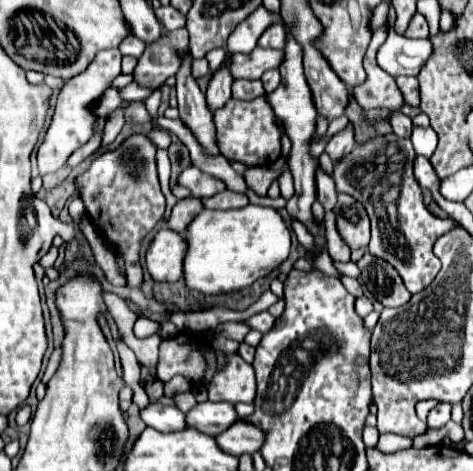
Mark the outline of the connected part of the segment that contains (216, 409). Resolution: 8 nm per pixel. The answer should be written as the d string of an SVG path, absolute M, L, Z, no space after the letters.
M196 403L186 413L188 427L196 427L198 431L204 431L206 435L218 435L220 431L228 429L238 419L236 409L232 403Z

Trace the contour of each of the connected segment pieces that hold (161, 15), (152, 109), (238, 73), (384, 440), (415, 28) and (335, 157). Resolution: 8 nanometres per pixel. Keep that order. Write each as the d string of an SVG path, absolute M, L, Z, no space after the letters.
M158 7L158 9L154 9L154 13L166 31L186 25L186 17L180 11L176 11L174 7Z
M157 88L145 101L146 109L153 118L154 122L159 117L158 108L160 106L160 103L161 103L161 91L160 88Z
M256 47L252 53L232 53L226 61L228 71L232 71L232 79L260 79L264 71L276 69L282 61L284 53L276 49Z
M392 433L380 435L380 441L378 441L378 445L376 445L376 449L384 451L384 453L394 453L394 451L408 449L408 447L412 447L412 439L410 439L410 437L392 435Z
M416 13L416 15L412 17L412 21L410 21L410 25L408 25L408 29L406 29L404 35L412 37L412 39L428 37L428 21L426 21L426 17L424 17L422 13Z
M352 125L348 129L344 129L342 133L334 135L328 143L326 143L326 153L330 155L332 163L336 165L340 159L344 159L350 151L354 149L354 133L352 133Z

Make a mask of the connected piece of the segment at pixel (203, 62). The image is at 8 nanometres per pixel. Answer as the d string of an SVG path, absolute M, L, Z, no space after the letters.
M192 59L192 77L200 79L210 73L209 65L206 59Z

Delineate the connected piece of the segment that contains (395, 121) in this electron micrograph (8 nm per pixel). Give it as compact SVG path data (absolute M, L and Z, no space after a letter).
M394 111L392 117L390 117L390 125L392 125L394 135L398 135L400 139L410 137L410 131L412 131L412 119L410 119L408 115L402 115L400 111Z

